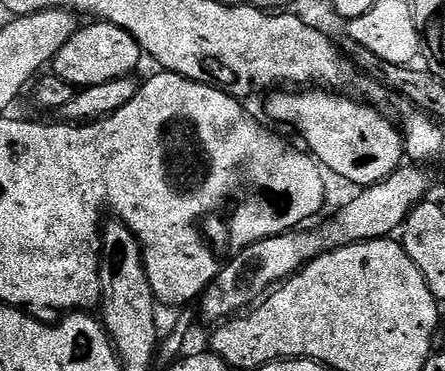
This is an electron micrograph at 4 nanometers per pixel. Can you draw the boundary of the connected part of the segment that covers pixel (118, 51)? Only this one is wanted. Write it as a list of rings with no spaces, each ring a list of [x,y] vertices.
[[[87,23],[84,27],[76,28],[75,34],[69,39],[69,43],[65,43],[65,47],[61,47],[61,51],[57,51],[53,62],[54,76],[65,79],[70,85],[76,87],[94,87],[101,83],[109,83],[116,81],[122,77],[132,76],[139,65],[139,57],[141,58],[141,50],[139,44],[133,39],[133,35],[129,35],[129,31],[125,31],[116,25],[108,25],[106,23]]]

